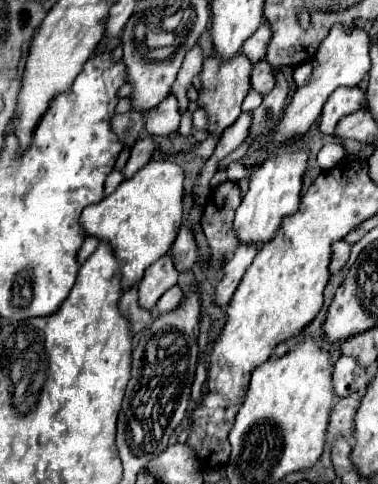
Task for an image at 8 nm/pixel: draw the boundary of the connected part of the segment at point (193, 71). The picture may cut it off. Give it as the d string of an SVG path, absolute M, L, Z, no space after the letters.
M193 45L187 55L185 55L185 61L183 61L183 67L171 87L171 93L177 95L179 99L179 107L181 107L181 113L189 107L189 97L187 97L187 89L189 85L195 81L195 77L199 77L201 73L201 67L203 67L203 49L201 45Z

